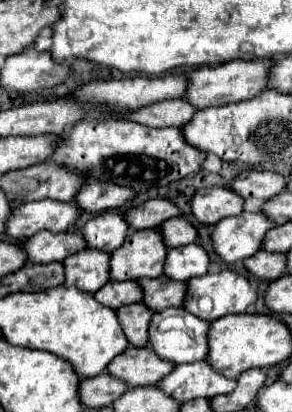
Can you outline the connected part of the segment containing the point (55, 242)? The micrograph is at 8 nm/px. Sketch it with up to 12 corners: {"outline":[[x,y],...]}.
{"outline":[[39,231],[23,243],[29,263],[63,261],[81,251],[81,233]]}

